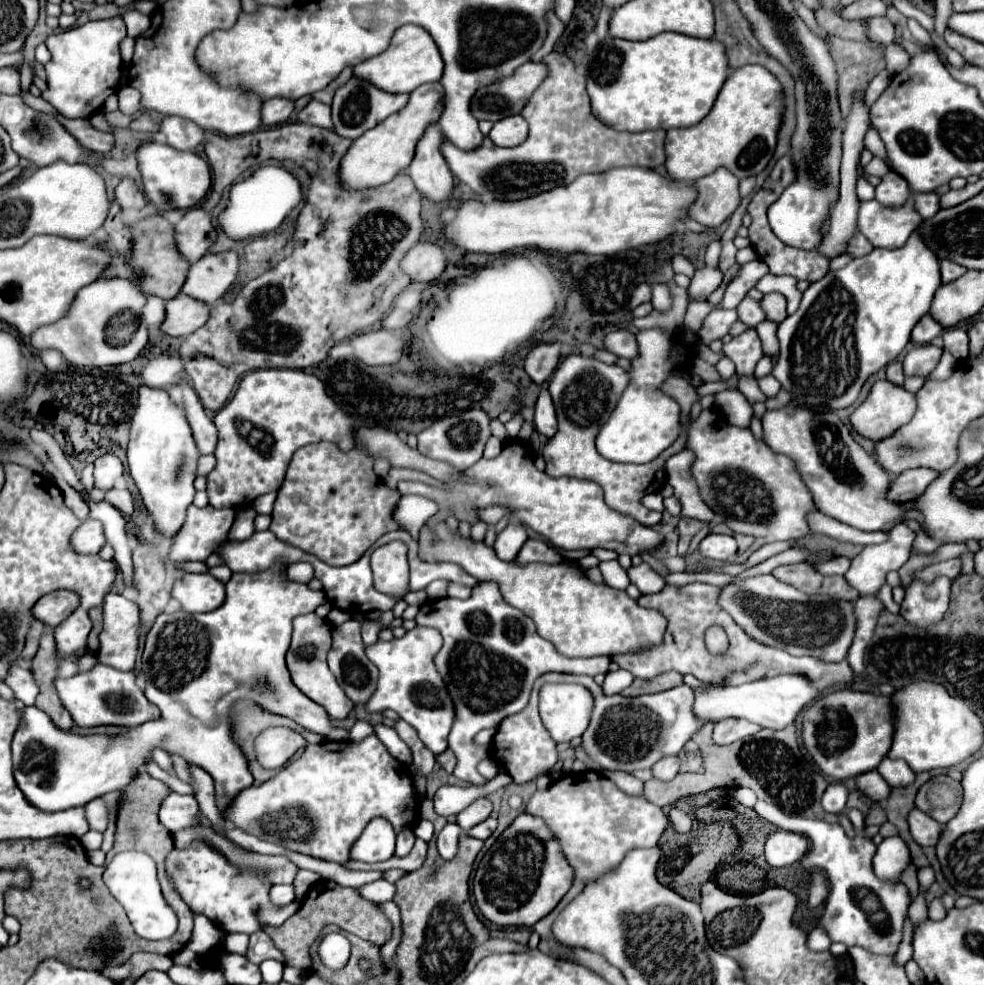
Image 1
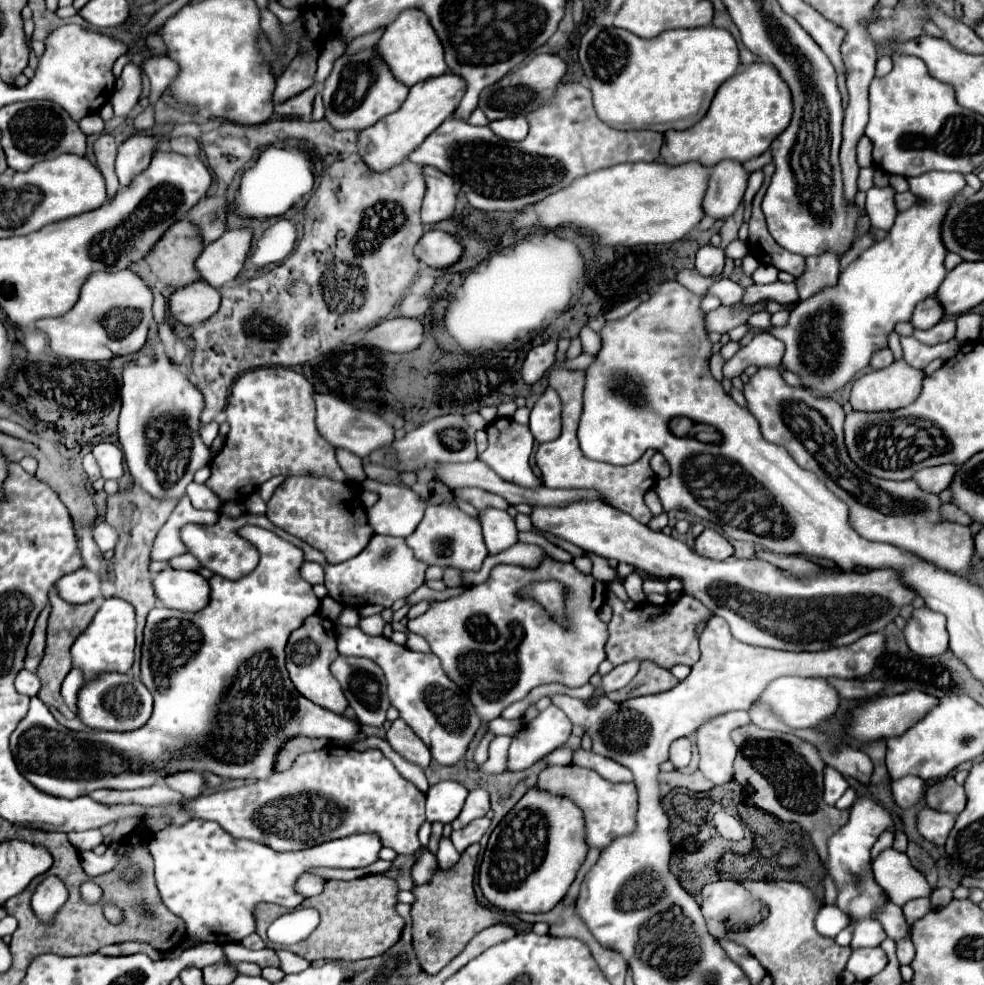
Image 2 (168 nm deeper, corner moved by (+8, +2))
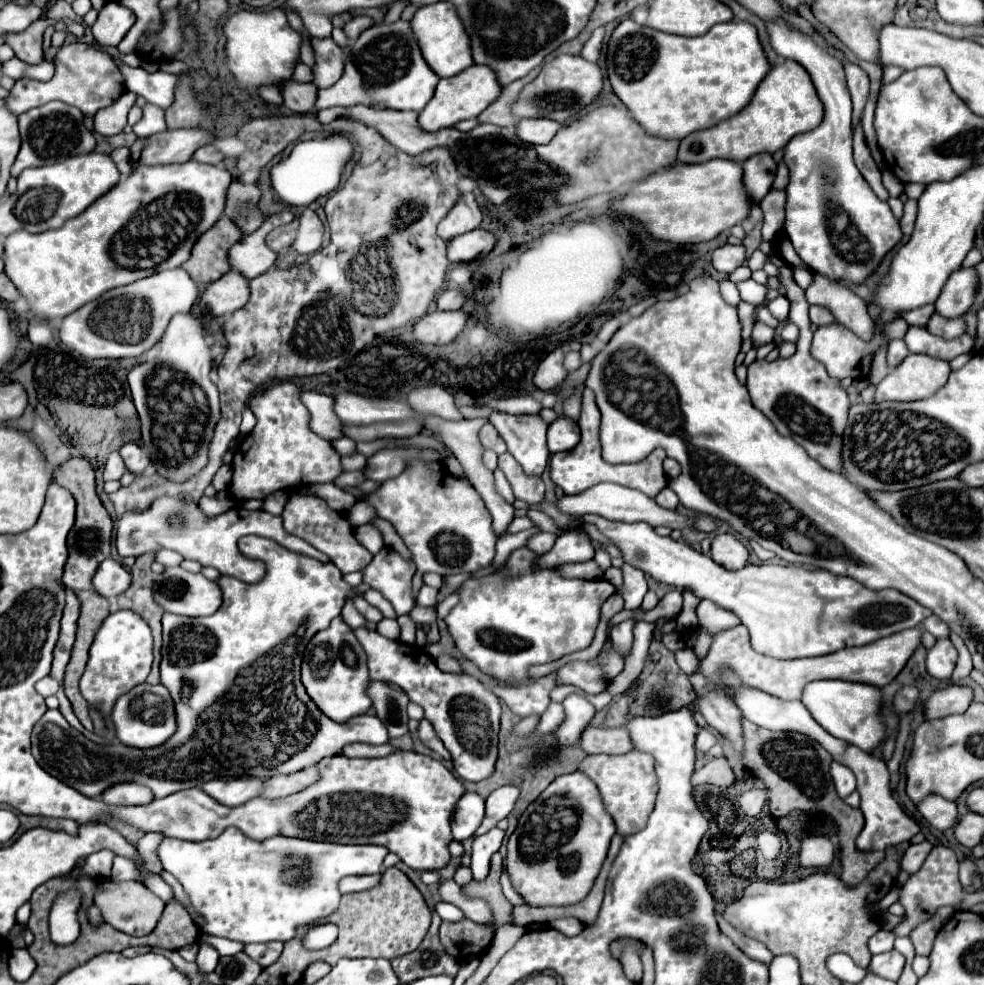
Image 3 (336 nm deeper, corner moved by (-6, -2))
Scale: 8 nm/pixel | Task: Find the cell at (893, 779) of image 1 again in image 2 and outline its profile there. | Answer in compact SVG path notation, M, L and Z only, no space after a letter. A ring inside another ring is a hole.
M905 776L901 780L891 780L891 792L893 792L893 800L897 802L897 806L909 808L923 798L925 784L917 776Z

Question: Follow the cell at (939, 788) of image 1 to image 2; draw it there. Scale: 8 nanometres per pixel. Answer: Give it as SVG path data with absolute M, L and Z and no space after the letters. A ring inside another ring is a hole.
M953 776L951 780L937 782L925 790L925 804L933 810L941 810L957 816L965 808L965 802L967 802L965 790L953 780Z

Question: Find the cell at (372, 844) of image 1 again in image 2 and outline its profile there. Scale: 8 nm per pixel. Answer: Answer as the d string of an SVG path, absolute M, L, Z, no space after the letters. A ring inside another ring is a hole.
M189 820L189 824L183 824L181 828L167 826L165 830L155 832L149 842L149 852L155 860L155 882L163 904L173 914L185 920L189 936L201 942L213 942L213 944L241 942L245 936L253 934L255 932L253 910L257 902L273 902L289 910L297 908L303 902L303 896L293 892L293 882L309 868L317 868L317 866L363 868L373 864L379 858L381 848L383 848L381 838L377 838L375 832L363 832L363 834L353 834L347 838L323 842L315 848L307 848L299 852L275 852L273 848L267 848L263 844L233 838L219 824L205 822L205 820Z

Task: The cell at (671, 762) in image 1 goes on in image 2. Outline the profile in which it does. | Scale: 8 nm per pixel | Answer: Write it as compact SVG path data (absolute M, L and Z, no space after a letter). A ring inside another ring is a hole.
M681 738L675 740L669 748L669 762L679 770L685 768L691 760L691 748L693 748L693 740L691 738Z

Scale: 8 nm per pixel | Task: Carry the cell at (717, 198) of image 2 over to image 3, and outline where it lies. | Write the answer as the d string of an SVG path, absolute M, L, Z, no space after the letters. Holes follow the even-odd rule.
M763 152L763 154L751 156L743 164L743 170L745 170L745 188L751 194L751 200L757 204L771 190L777 164L771 158L771 154Z

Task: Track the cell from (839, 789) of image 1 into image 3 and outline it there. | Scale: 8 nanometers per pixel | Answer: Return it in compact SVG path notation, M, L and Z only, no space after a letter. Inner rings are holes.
M833 762L831 764L831 778L833 778L833 784L835 784L839 798L845 798L855 790L855 774L847 766Z

